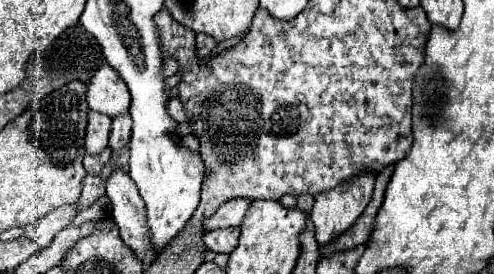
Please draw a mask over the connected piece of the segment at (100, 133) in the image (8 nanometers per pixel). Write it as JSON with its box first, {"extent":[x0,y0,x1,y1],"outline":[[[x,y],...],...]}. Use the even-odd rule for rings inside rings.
{"extent":[85,111,111,155],"outline":[[[89,111],[89,125],[85,135],[85,151],[89,155],[99,155],[107,147],[109,129],[111,129],[111,119],[107,115]]]}

